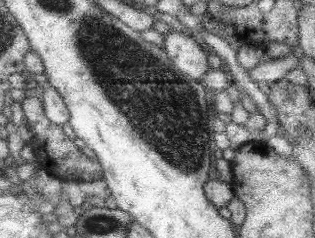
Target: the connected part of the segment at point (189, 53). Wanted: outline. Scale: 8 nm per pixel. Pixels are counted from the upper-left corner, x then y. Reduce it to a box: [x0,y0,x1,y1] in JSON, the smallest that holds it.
[163,27,209,81]

